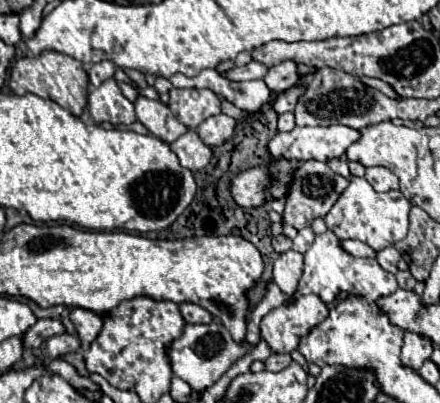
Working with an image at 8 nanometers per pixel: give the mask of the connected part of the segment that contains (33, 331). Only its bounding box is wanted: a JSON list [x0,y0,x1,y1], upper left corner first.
[22,320,64,348]

